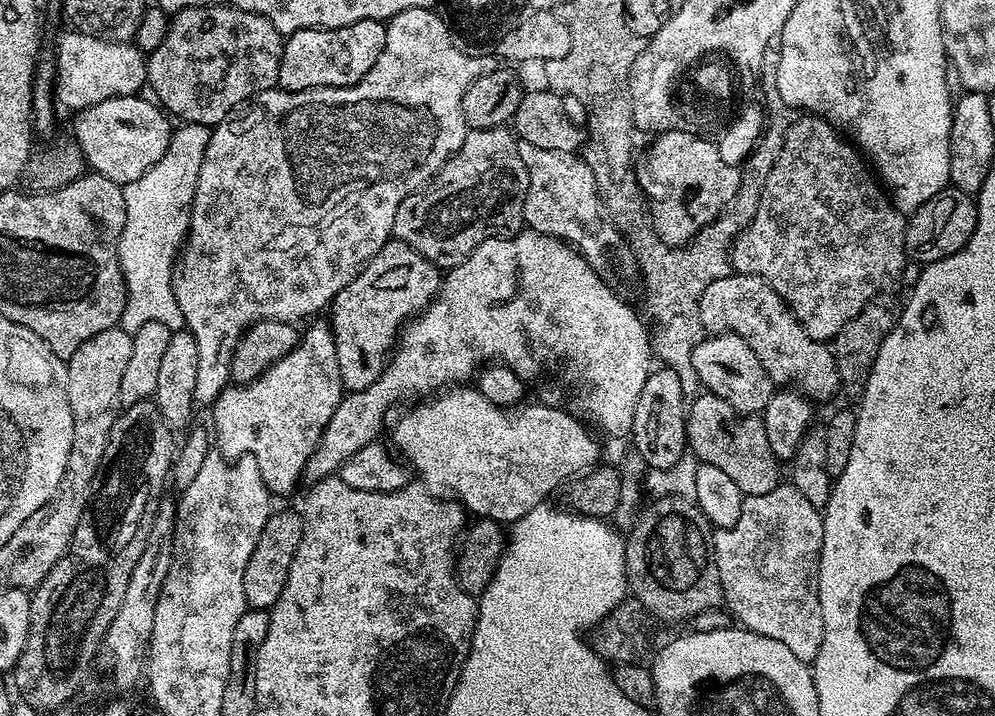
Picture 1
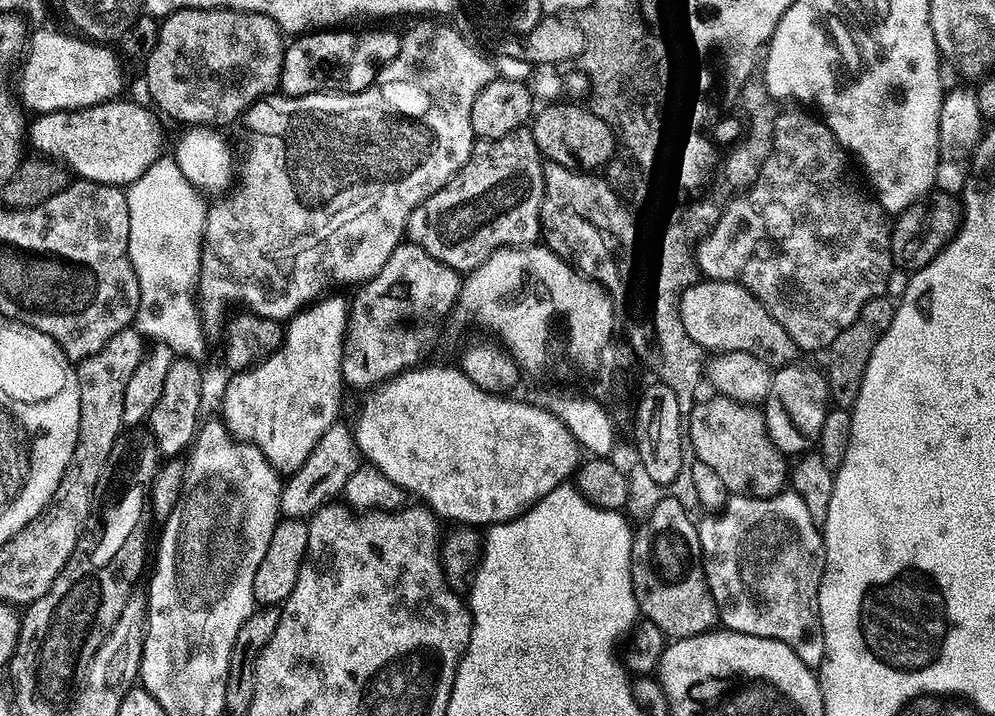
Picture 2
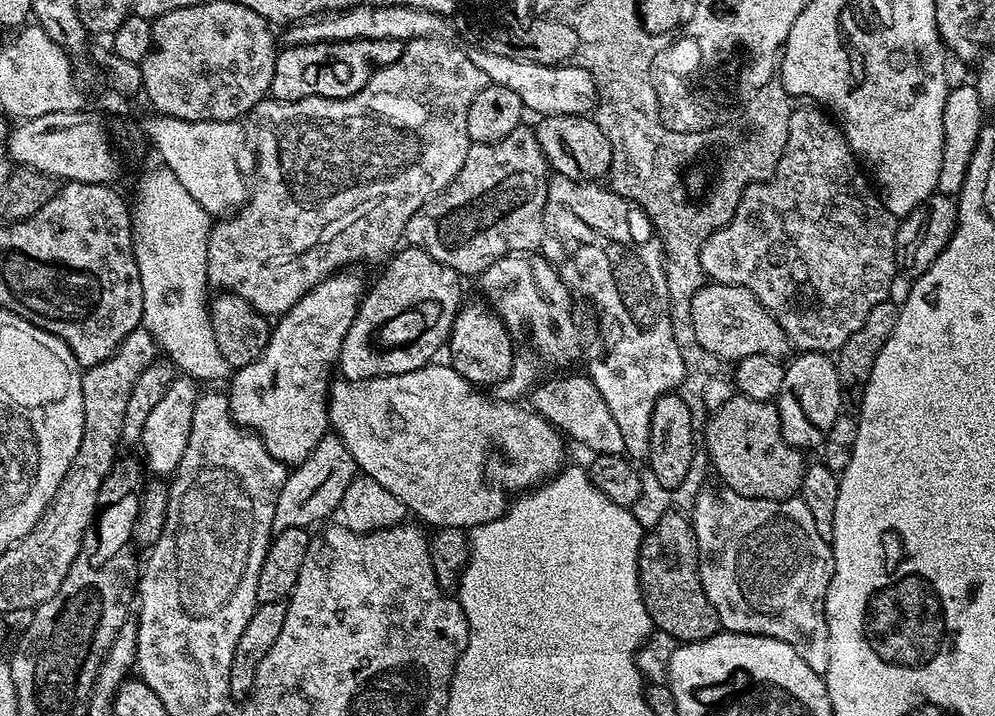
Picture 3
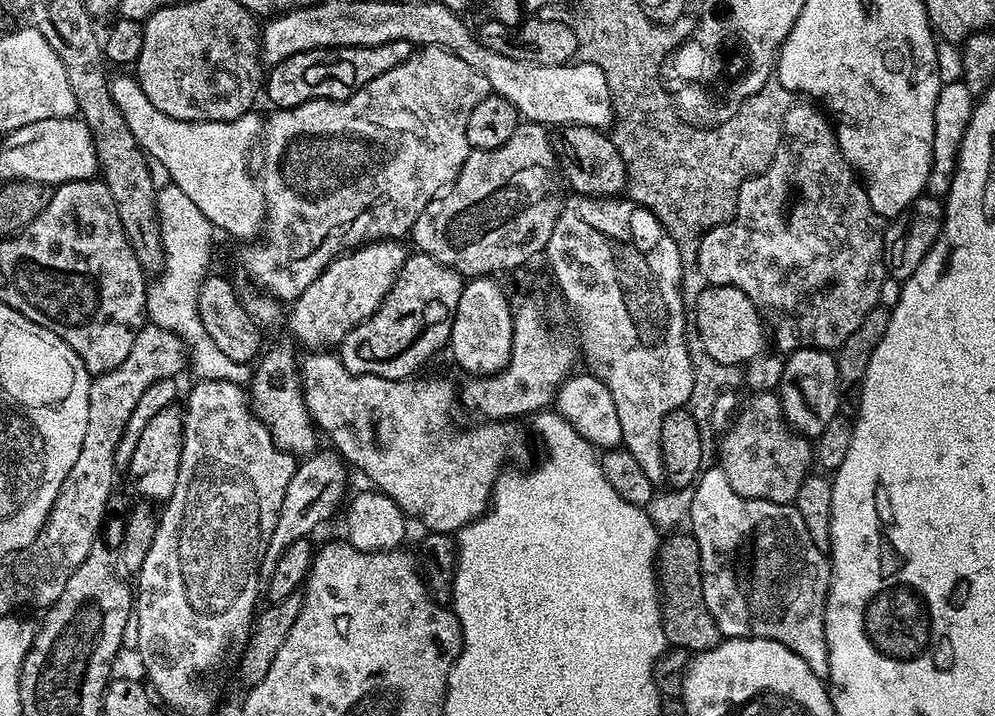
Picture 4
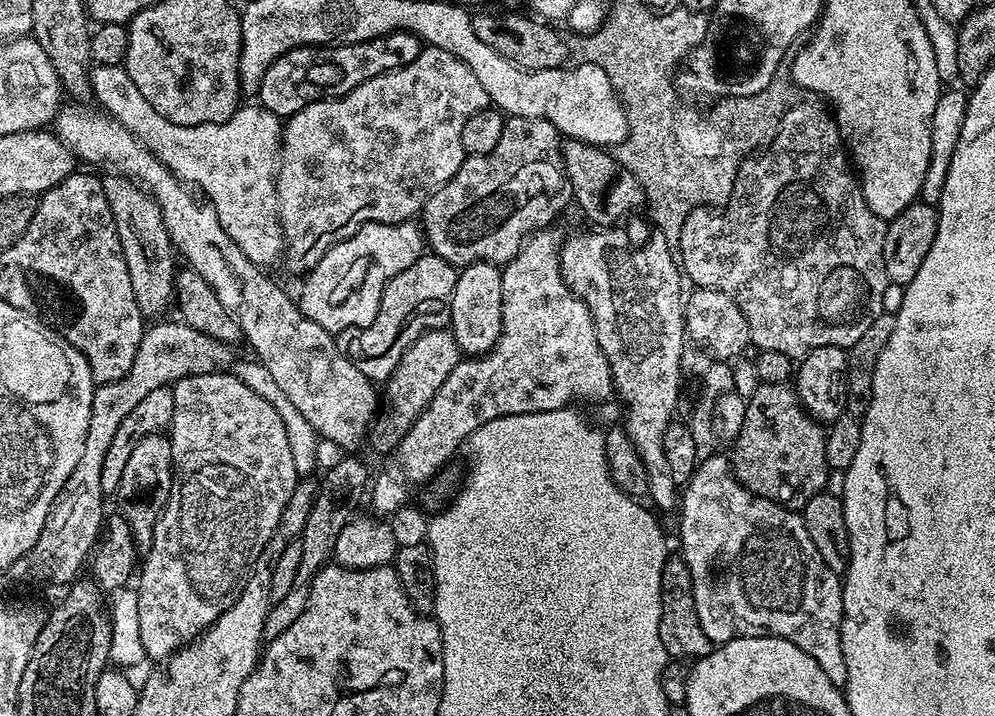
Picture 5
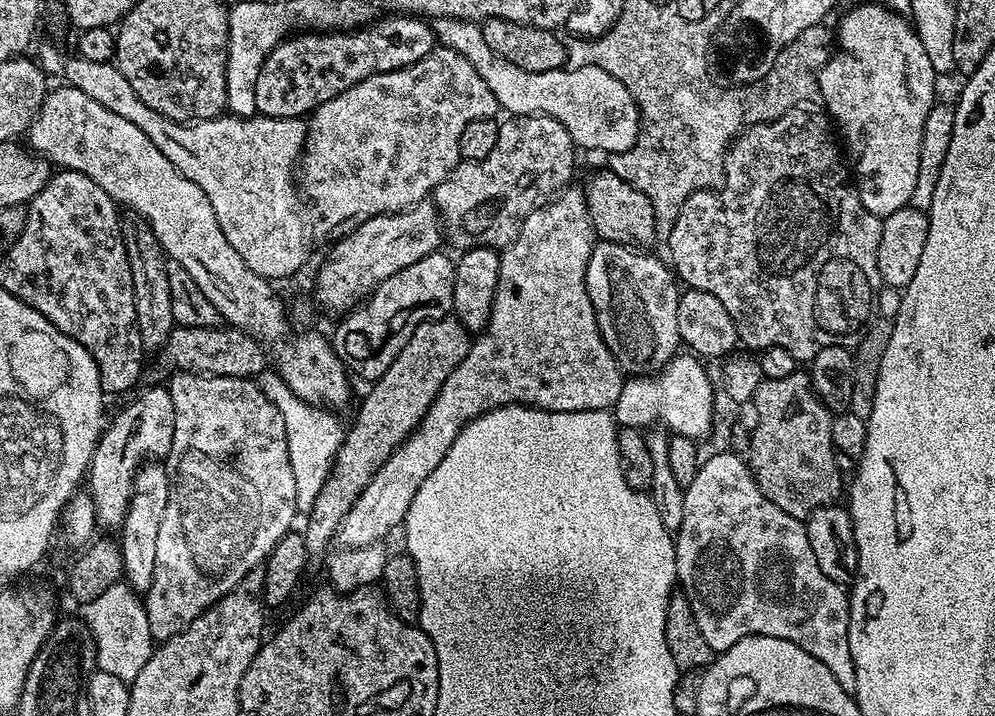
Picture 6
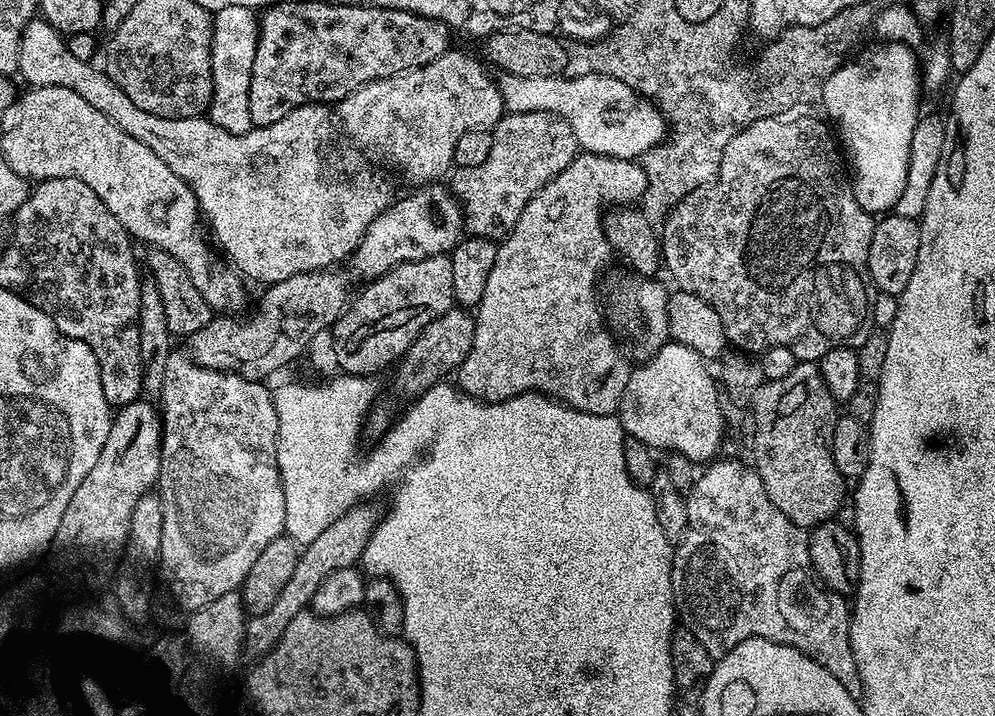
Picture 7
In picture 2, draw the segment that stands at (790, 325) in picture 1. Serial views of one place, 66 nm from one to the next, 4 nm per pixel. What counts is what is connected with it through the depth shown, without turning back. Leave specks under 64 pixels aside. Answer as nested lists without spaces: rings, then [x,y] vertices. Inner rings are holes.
[[[704,278],[686,287],[680,299],[682,326],[698,347],[709,353],[749,352],[769,366],[791,364],[798,349],[788,331],[756,293],[732,280]]]

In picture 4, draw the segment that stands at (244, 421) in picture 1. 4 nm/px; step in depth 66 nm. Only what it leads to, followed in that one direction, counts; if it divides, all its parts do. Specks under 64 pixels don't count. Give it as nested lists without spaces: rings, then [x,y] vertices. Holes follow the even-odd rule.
[[[399,239],[365,242],[359,248],[351,249],[330,261],[326,270],[322,270],[322,274],[318,274],[318,278],[314,278],[314,282],[310,282],[310,286],[306,286],[306,290],[302,290],[300,297],[291,305],[292,317],[289,318],[288,324],[292,327],[293,334],[302,343],[309,344],[309,349],[320,350],[325,346],[339,345],[344,336],[350,334],[350,330],[370,319],[380,309],[380,303],[386,298],[400,267],[408,261],[409,249],[404,249],[400,244],[403,243]],[[272,352],[268,357],[266,356],[255,365],[252,374],[250,407],[256,417],[270,430],[276,445],[297,458],[307,457],[317,451],[318,429],[312,423],[312,415],[309,414],[304,401],[304,390],[300,386],[297,361],[295,359],[292,361],[292,356],[288,352]]]

